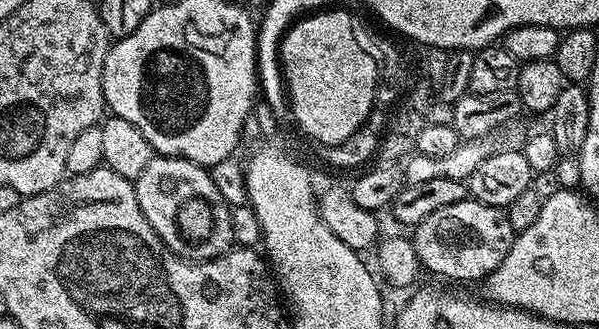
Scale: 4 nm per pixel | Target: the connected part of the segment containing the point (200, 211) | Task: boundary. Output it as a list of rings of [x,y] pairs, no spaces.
[[[155,156],[134,182],[134,191],[136,200],[140,200],[140,212],[144,212],[156,236],[172,253],[192,262],[207,262],[231,249],[232,208],[220,196],[220,188],[216,188],[207,167],[197,166],[187,158]]]

